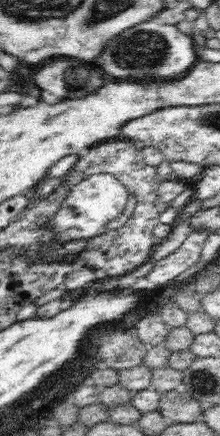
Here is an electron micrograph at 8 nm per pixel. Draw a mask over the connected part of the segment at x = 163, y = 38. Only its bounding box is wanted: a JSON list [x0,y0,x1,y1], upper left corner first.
[97,18,195,80]

